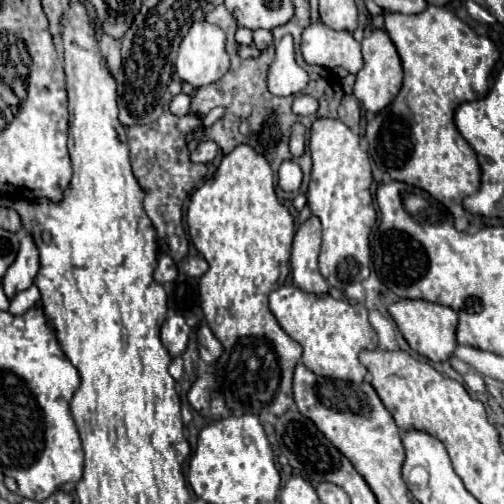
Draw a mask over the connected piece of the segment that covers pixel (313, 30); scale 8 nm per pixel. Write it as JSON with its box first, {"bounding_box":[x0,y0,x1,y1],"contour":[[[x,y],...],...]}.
{"bounding_box":[301,22,363,74],"contour":[[[309,22],[301,36],[301,54],[307,64],[323,68],[340,66],[357,74],[363,66],[359,42],[349,32],[337,32],[323,22]]]}

